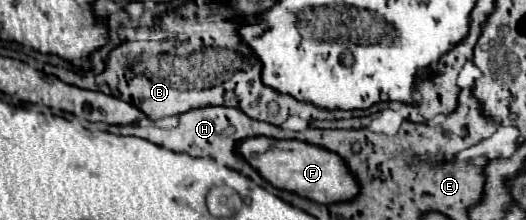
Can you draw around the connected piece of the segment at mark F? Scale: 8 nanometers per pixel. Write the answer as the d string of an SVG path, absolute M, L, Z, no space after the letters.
M251 136L247 140L239 140L239 148L235 148L235 152L271 186L299 194L307 200L333 204L351 200L357 194L357 182L349 174L345 162L335 152L329 152L325 148L301 140L271 140L267 136Z

